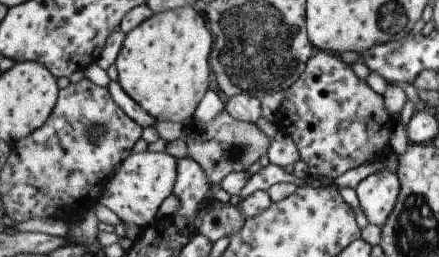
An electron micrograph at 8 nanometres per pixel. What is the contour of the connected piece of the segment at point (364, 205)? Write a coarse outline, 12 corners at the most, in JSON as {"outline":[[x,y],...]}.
{"outline":[[381,169],[358,182],[358,207],[381,228],[396,203],[400,181]]}

